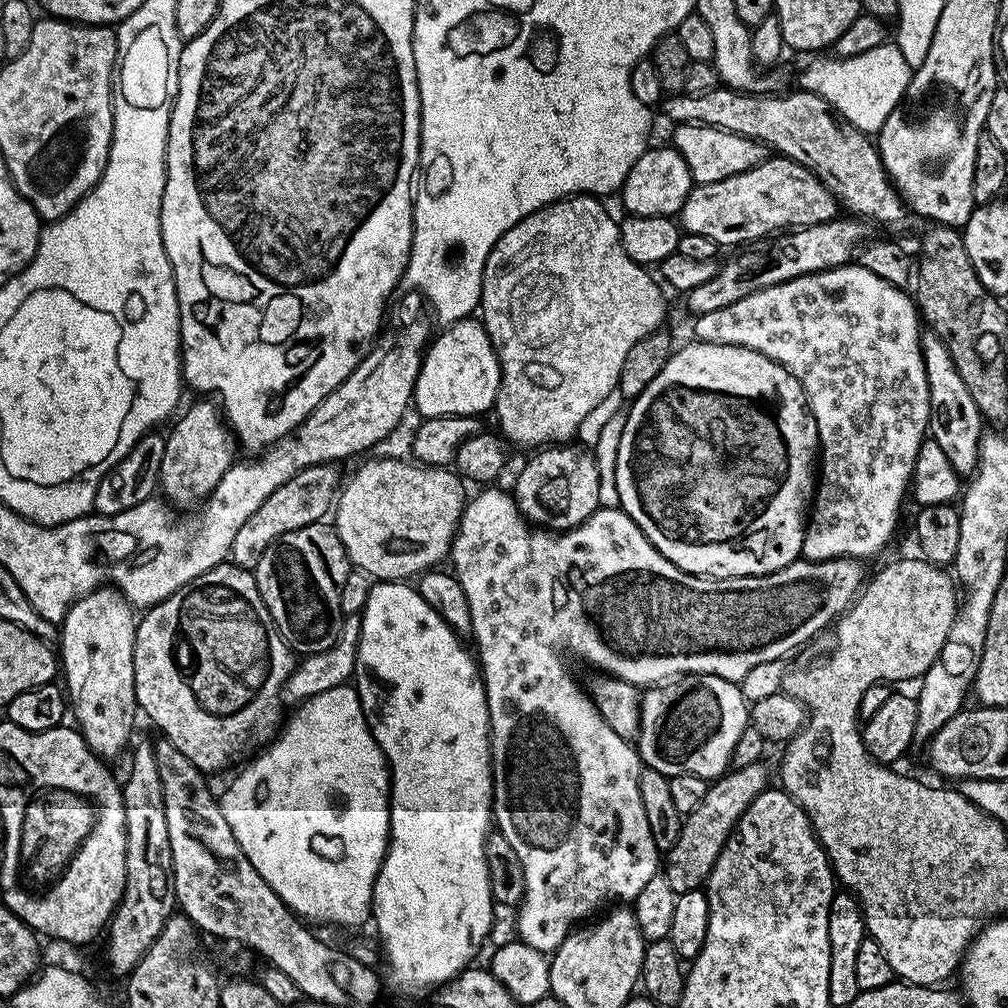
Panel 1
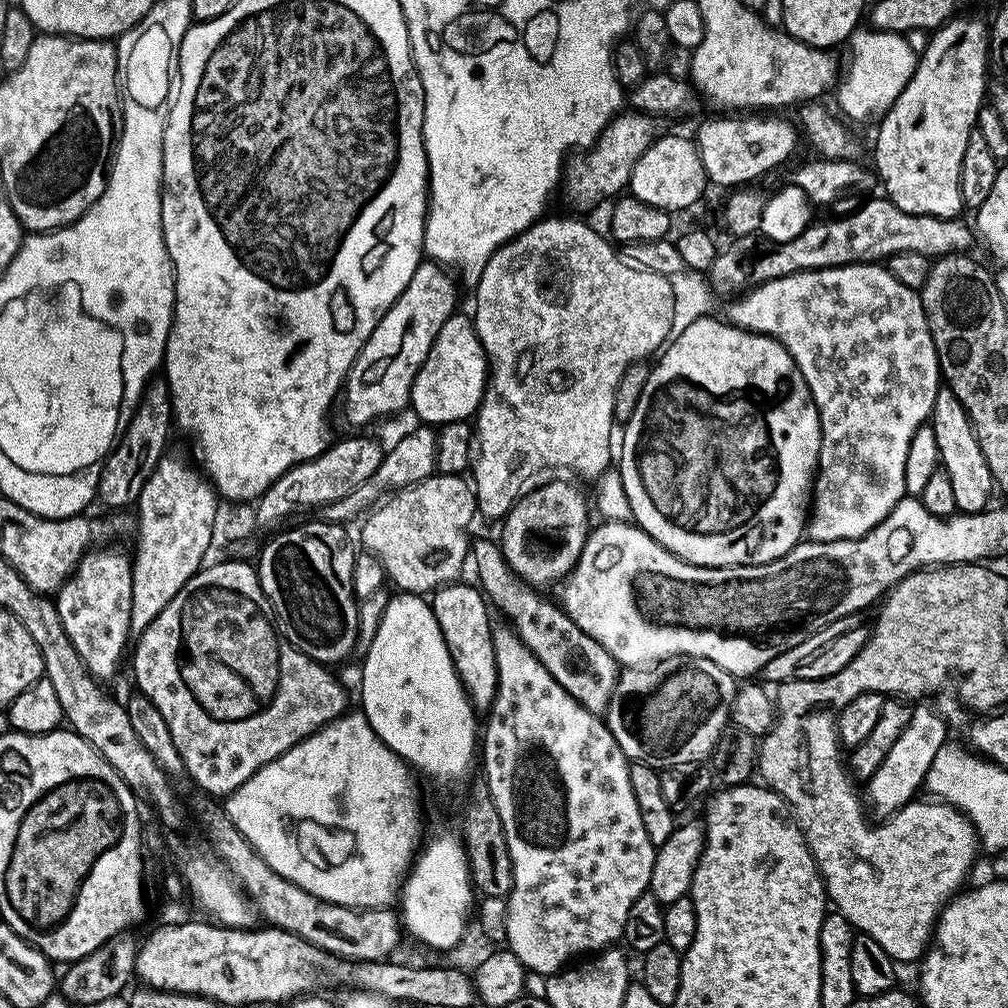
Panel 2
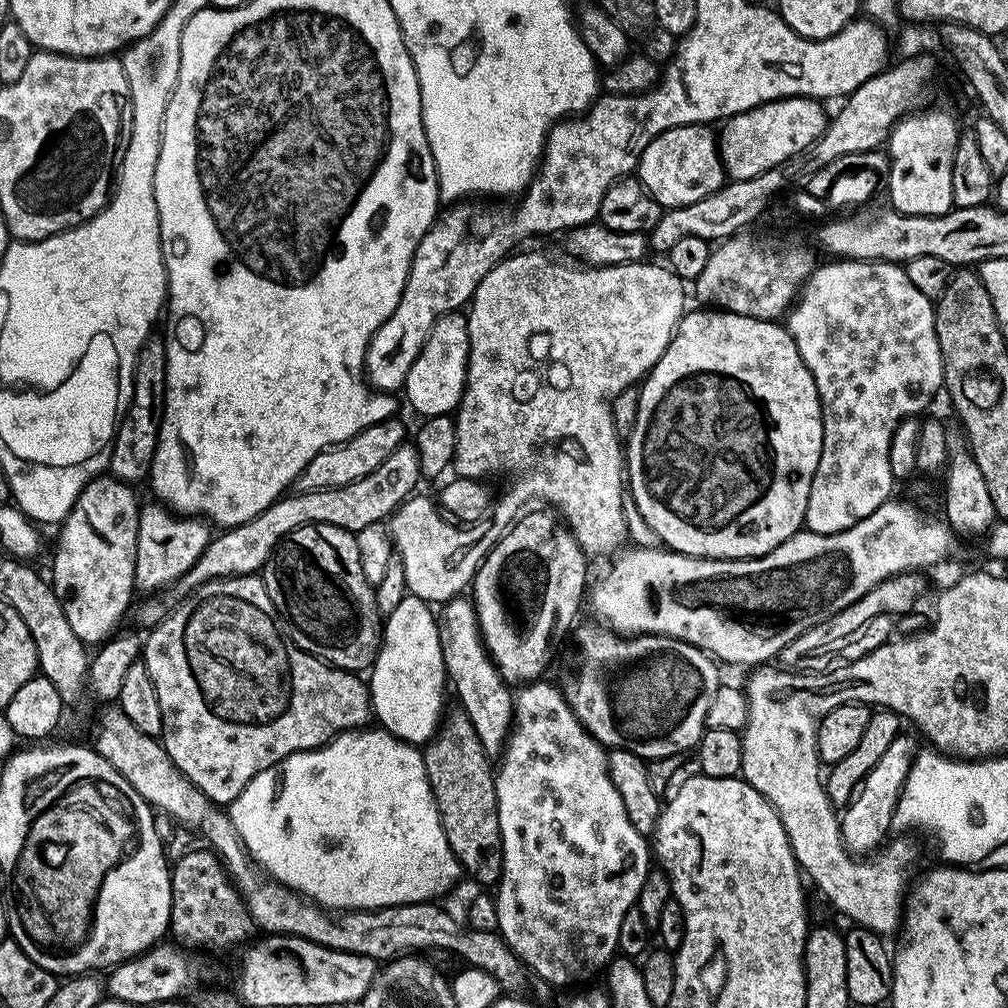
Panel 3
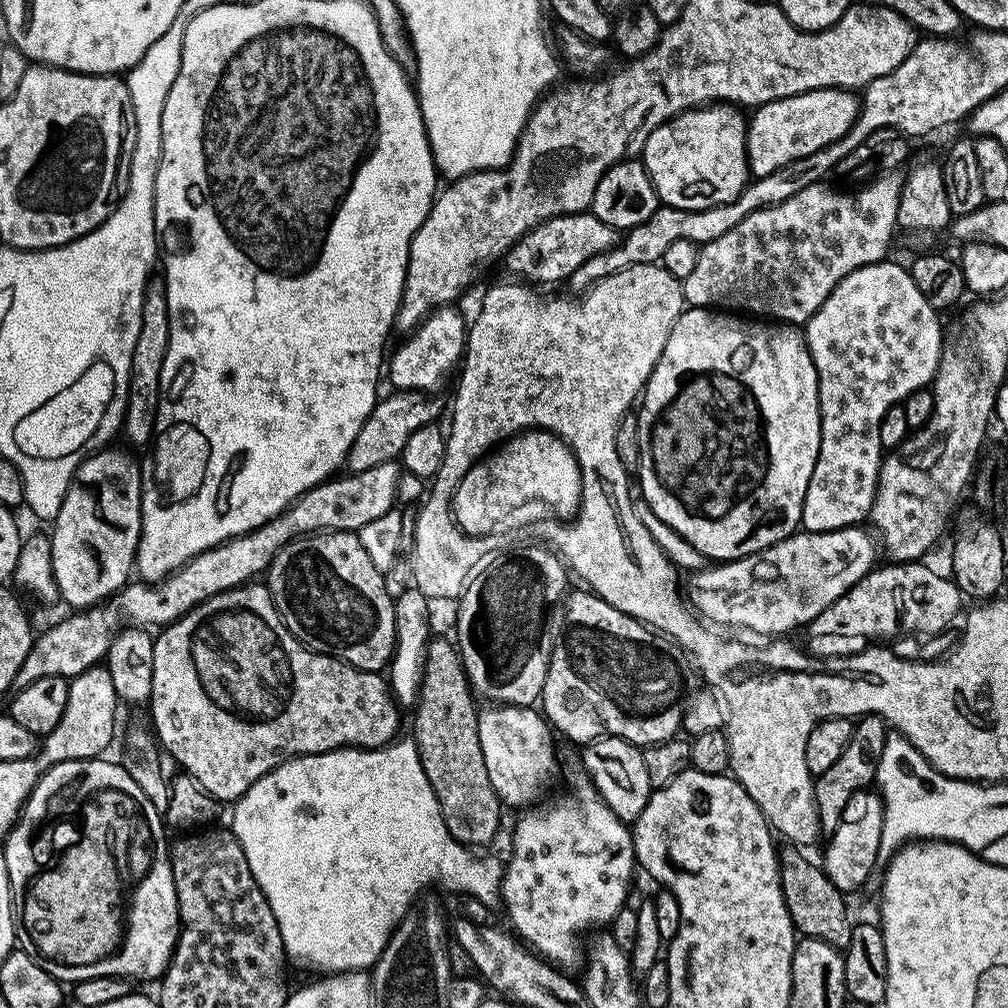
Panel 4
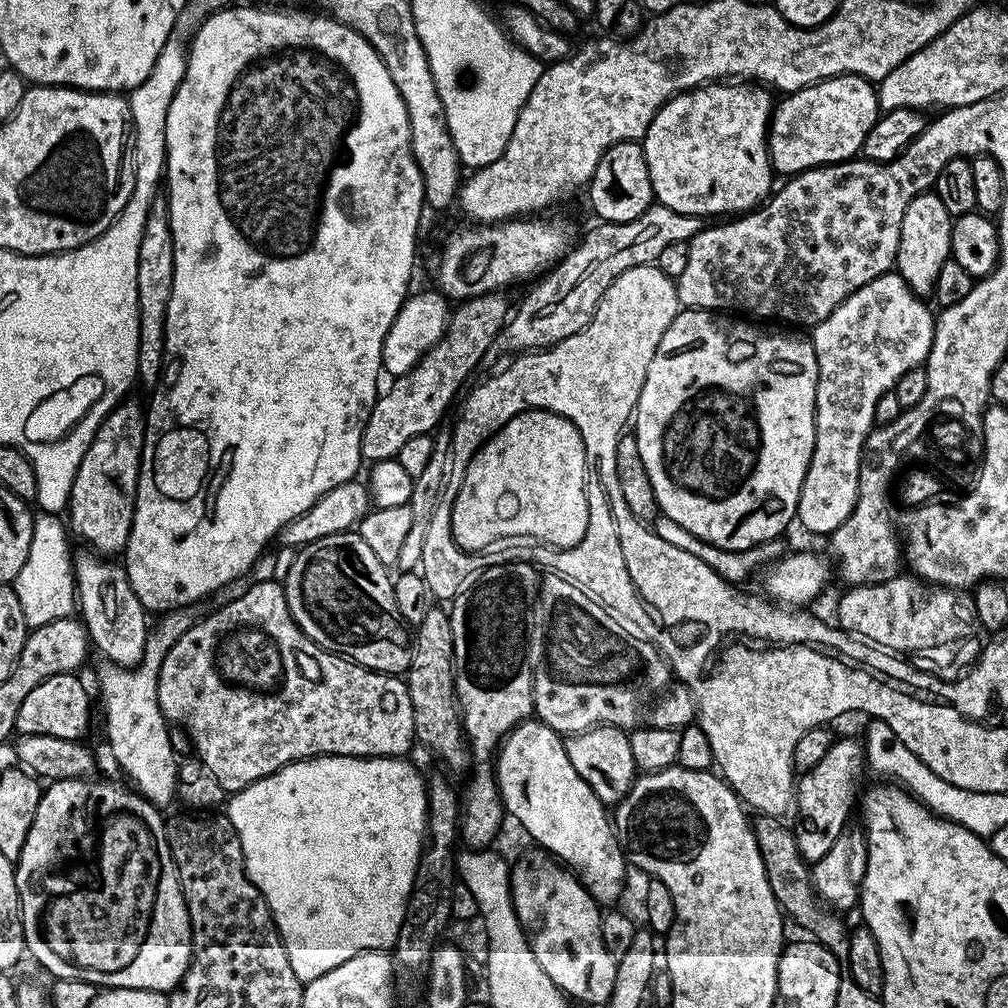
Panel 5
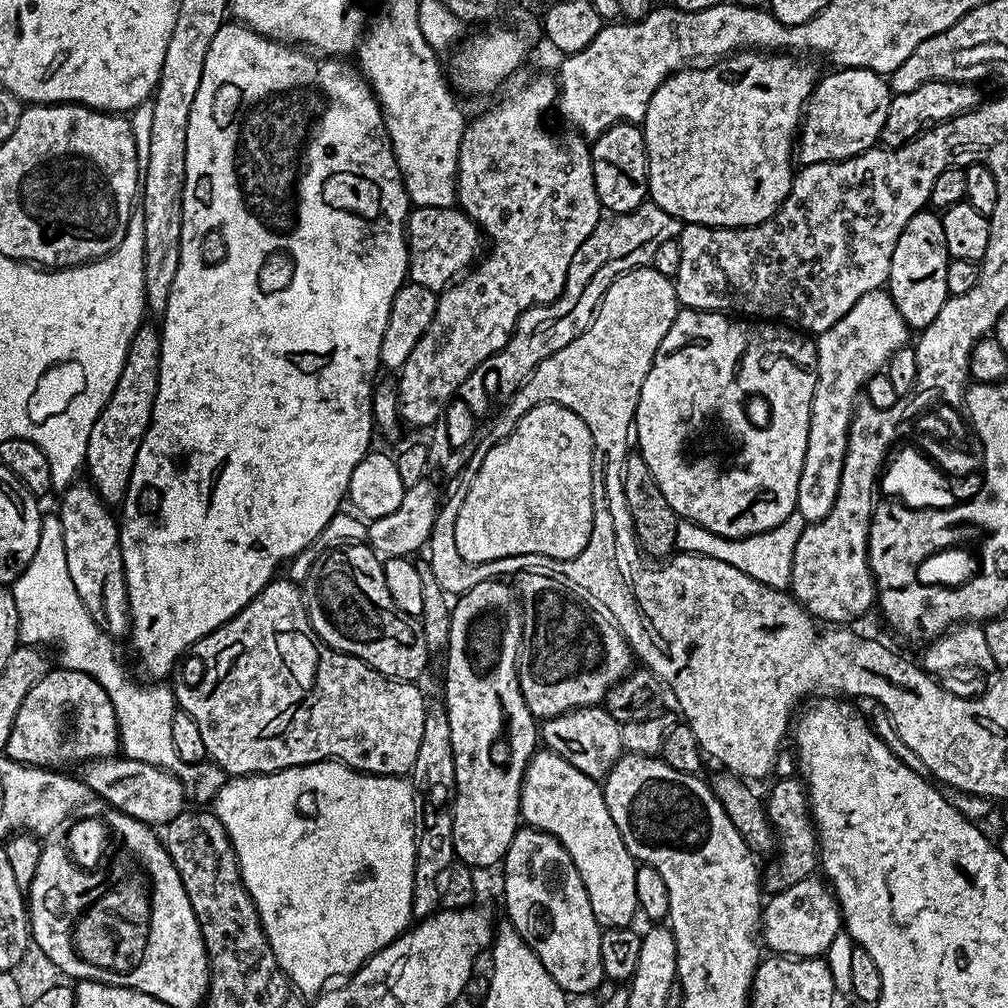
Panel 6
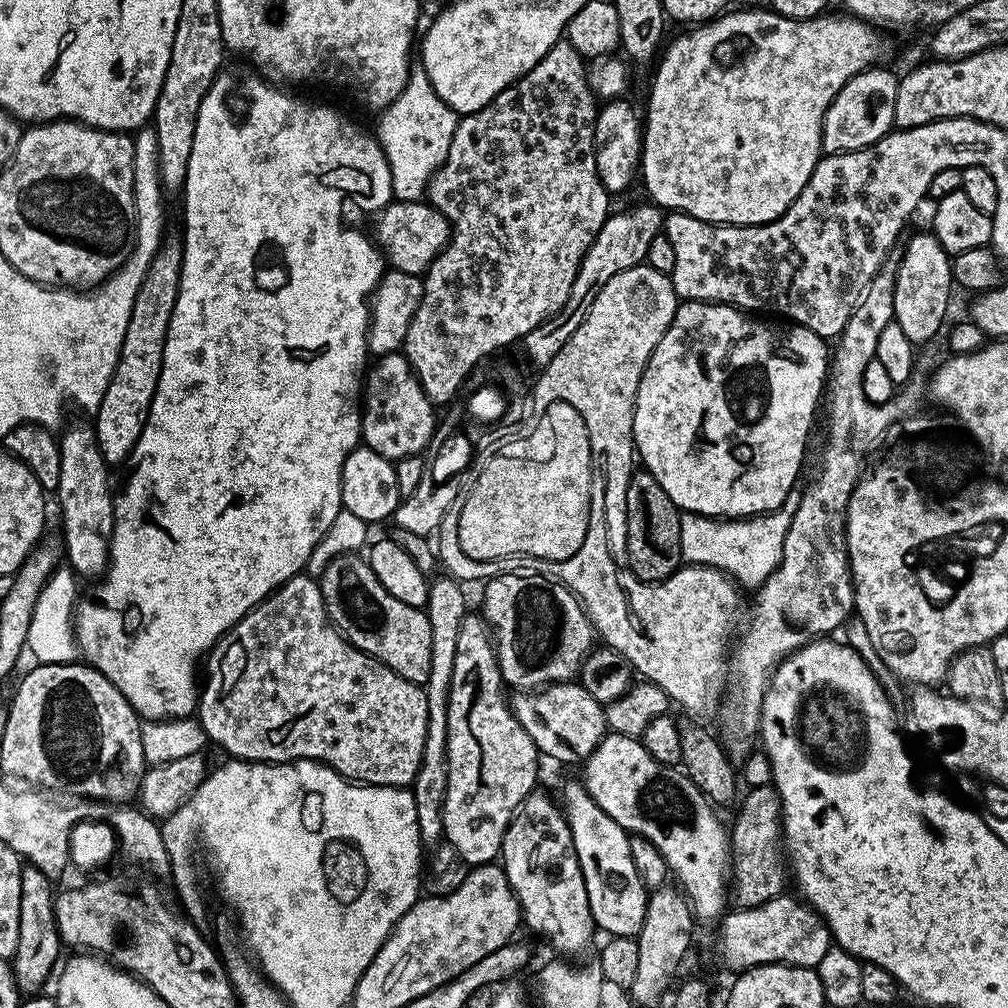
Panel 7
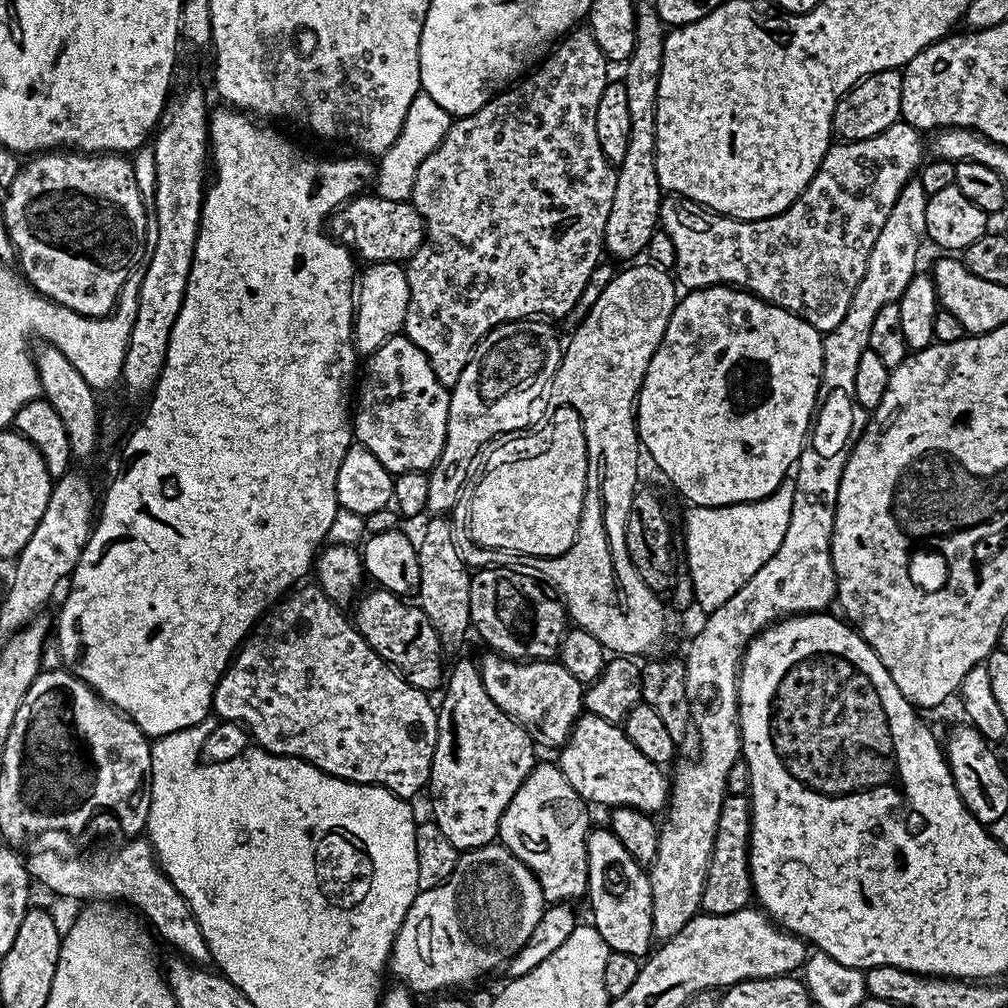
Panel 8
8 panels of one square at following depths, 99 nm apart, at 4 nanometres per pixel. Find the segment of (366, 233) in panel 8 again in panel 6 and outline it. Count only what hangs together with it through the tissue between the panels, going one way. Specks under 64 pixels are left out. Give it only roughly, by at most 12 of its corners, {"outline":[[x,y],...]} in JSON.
{"outline":[[413,207],[411,283],[437,294],[481,255],[459,207]]}

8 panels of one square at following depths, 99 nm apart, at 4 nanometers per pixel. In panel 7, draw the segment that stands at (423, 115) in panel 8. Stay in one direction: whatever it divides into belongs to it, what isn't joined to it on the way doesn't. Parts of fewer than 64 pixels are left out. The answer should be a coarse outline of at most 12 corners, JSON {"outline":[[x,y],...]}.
{"outline":[[423,67],[379,116],[396,200],[424,200],[457,112]]}

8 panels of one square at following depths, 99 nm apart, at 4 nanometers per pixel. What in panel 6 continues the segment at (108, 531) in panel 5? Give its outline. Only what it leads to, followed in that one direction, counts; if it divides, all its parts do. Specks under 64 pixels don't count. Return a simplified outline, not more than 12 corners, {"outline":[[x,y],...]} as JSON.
{"outline":[[141,328],[84,455],[120,506],[152,421],[160,328]]}

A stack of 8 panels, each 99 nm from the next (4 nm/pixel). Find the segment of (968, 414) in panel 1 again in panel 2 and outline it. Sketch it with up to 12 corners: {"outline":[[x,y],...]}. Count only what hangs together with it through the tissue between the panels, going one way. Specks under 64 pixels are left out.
{"outline":[[947,386],[930,423],[961,513],[989,507],[990,466]]}

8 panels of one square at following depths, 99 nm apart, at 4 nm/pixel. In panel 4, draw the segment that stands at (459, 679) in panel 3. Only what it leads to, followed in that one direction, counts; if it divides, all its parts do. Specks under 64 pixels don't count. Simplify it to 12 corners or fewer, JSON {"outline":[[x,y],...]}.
{"outline":[[484,706],[478,742],[501,805],[523,809],[556,770],[535,707]]}

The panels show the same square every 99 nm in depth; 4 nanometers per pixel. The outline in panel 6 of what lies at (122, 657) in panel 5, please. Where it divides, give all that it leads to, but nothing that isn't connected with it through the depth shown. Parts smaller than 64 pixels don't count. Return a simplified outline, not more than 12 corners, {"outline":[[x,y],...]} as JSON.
{"outline":[[91,483],[63,489],[70,579],[94,622],[127,633],[120,525]]}

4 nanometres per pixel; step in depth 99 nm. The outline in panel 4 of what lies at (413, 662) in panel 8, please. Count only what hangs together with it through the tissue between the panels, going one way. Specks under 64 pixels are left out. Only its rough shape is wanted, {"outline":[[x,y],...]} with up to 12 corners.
{"outline":[[357,533],[290,541],[266,587],[313,652],[383,673],[396,602]]}

